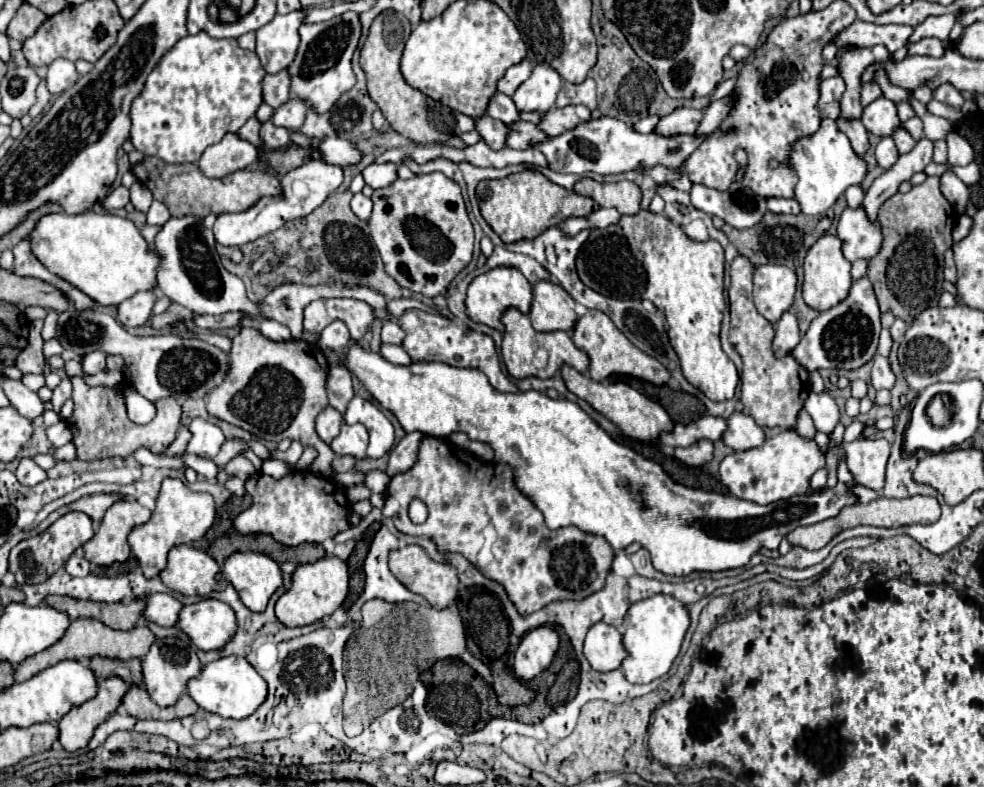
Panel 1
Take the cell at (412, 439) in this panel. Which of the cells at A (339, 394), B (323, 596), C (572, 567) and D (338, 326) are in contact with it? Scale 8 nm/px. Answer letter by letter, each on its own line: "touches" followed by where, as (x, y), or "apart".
A: apart
B: apart
C: touches (415, 460)
D: apart

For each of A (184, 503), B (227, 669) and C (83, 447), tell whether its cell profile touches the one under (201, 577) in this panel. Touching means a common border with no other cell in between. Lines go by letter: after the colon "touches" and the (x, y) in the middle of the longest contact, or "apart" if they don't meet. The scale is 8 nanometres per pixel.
A: touches (169, 552)
B: apart
C: apart

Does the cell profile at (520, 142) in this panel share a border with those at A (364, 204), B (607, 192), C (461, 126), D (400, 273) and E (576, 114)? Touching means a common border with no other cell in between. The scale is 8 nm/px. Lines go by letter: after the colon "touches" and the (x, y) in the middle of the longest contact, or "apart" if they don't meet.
A: apart
B: apart
C: apart
D: apart
E: touches (542, 132)

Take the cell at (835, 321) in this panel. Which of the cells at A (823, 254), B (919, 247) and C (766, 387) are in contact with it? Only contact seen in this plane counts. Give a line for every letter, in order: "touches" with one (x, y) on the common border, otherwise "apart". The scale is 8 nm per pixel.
A: touches (839, 301)
B: touches (874, 293)
C: touches (799, 363)

